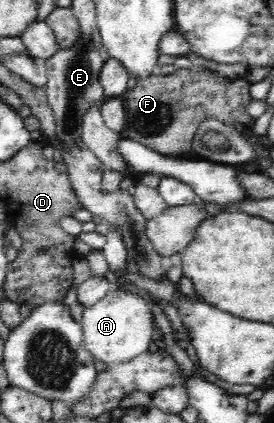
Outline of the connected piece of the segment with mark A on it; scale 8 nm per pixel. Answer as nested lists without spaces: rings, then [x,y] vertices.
[[[108,290],[108,294],[93,306],[84,308],[80,328],[84,348],[95,361],[127,362],[145,353],[152,342],[152,308],[137,294],[124,290]]]

